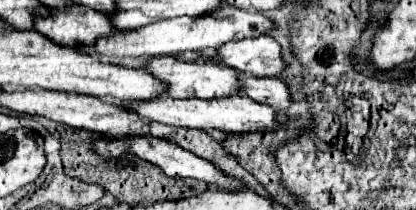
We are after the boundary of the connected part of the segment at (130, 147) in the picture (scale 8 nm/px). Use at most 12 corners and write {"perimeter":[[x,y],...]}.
{"perimeter":[[154,138],[98,140],[104,158],[136,154],[168,176],[196,178],[234,192],[244,180],[178,144]]}

